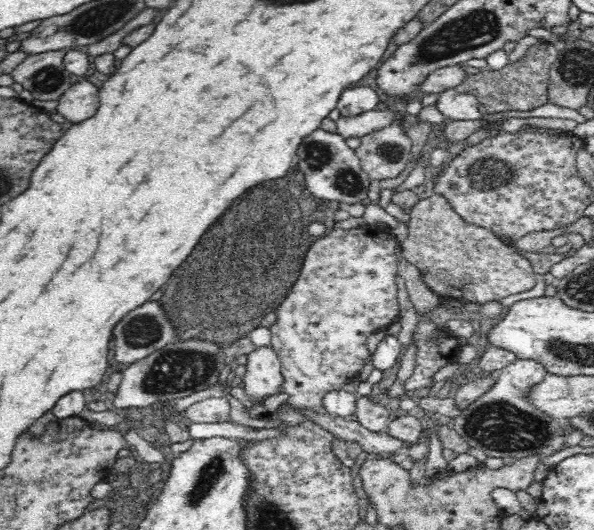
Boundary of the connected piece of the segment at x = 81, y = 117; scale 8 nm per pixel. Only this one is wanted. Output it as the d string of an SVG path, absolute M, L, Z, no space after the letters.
M81 77L59 97L55 111L72 123L80 123L92 117L98 107L99 89Z

